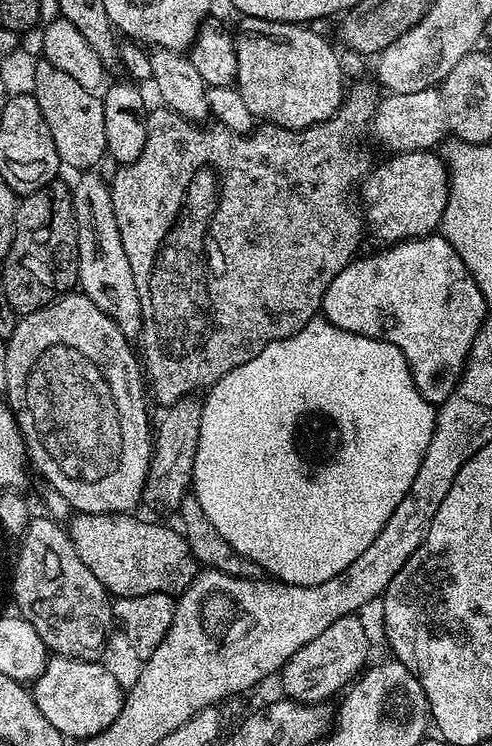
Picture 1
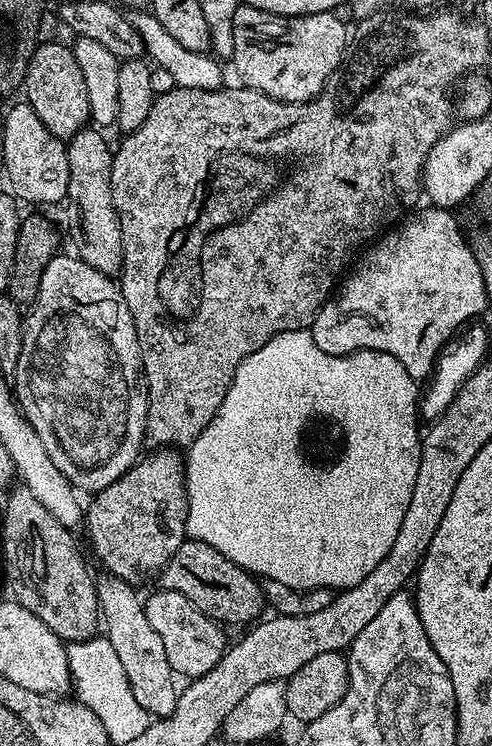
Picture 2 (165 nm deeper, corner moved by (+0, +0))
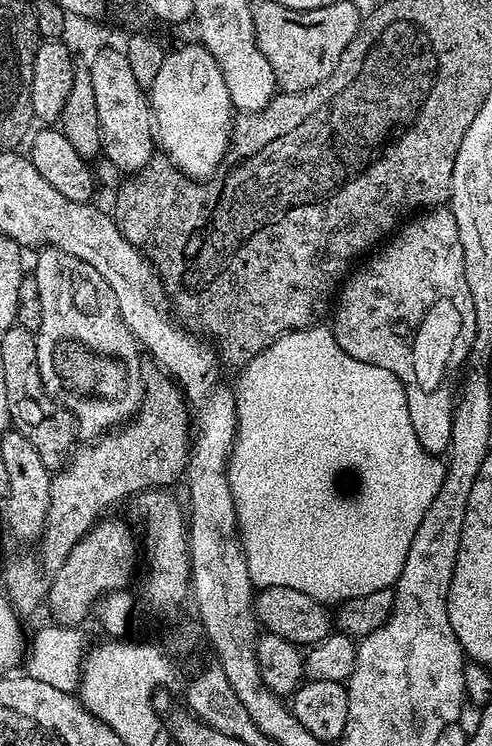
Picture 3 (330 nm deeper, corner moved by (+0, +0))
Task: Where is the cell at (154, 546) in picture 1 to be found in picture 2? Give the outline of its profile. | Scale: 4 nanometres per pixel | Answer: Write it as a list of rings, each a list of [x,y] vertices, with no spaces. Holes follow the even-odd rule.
[[[185,539],[180,545],[180,551],[168,561],[167,572],[167,587],[171,591],[182,594],[213,621],[225,620],[228,624],[248,626],[259,621],[262,616],[260,611],[266,608],[266,597],[261,581],[251,572],[246,572],[234,562],[230,562],[226,554],[214,550],[214,546],[201,540]],[[183,576],[184,580],[180,580]]]

